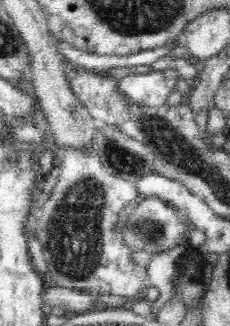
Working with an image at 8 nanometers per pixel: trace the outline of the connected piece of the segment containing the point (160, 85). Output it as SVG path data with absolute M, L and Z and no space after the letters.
M172 68L153 70L142 74L129 74L117 80L117 90L133 105L160 107L176 89L179 73Z

